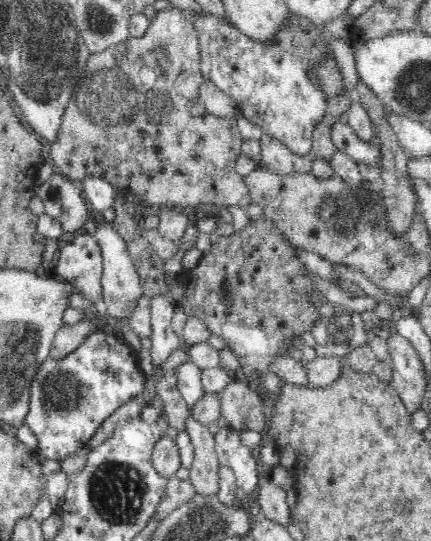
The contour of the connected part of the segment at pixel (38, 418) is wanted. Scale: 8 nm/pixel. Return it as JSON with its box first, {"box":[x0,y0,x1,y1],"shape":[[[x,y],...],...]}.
{"box":[26,331,147,461],"shape":[[[94,331],[65,359],[54,361],[48,358],[42,363],[31,386],[31,407],[26,425],[30,425],[38,434],[44,459],[60,461],[80,446],[88,445],[88,442],[97,436],[104,420],[145,390],[147,377],[138,365],[137,353],[134,353],[132,345],[127,345],[122,340],[118,335],[114,337],[113,334]]]}

